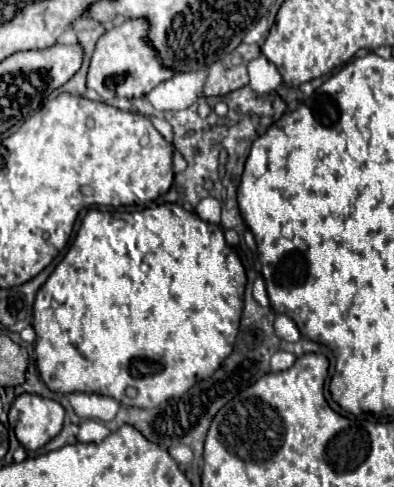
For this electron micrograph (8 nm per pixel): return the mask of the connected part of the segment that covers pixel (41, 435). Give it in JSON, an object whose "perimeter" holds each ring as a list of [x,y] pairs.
{"perimeter":[[[22,393],[10,405],[8,421],[22,447],[36,451],[60,433],[64,415],[60,403],[34,393]]]}

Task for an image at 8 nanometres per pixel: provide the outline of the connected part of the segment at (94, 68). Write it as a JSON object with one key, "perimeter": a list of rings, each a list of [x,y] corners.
{"perimeter":[[[128,19],[118,27],[108,29],[96,43],[96,51],[88,69],[88,89],[100,95],[116,95],[126,99],[140,99],[148,95],[158,83],[174,77],[176,71],[164,67],[156,55],[156,47],[148,43],[148,19]]]}

